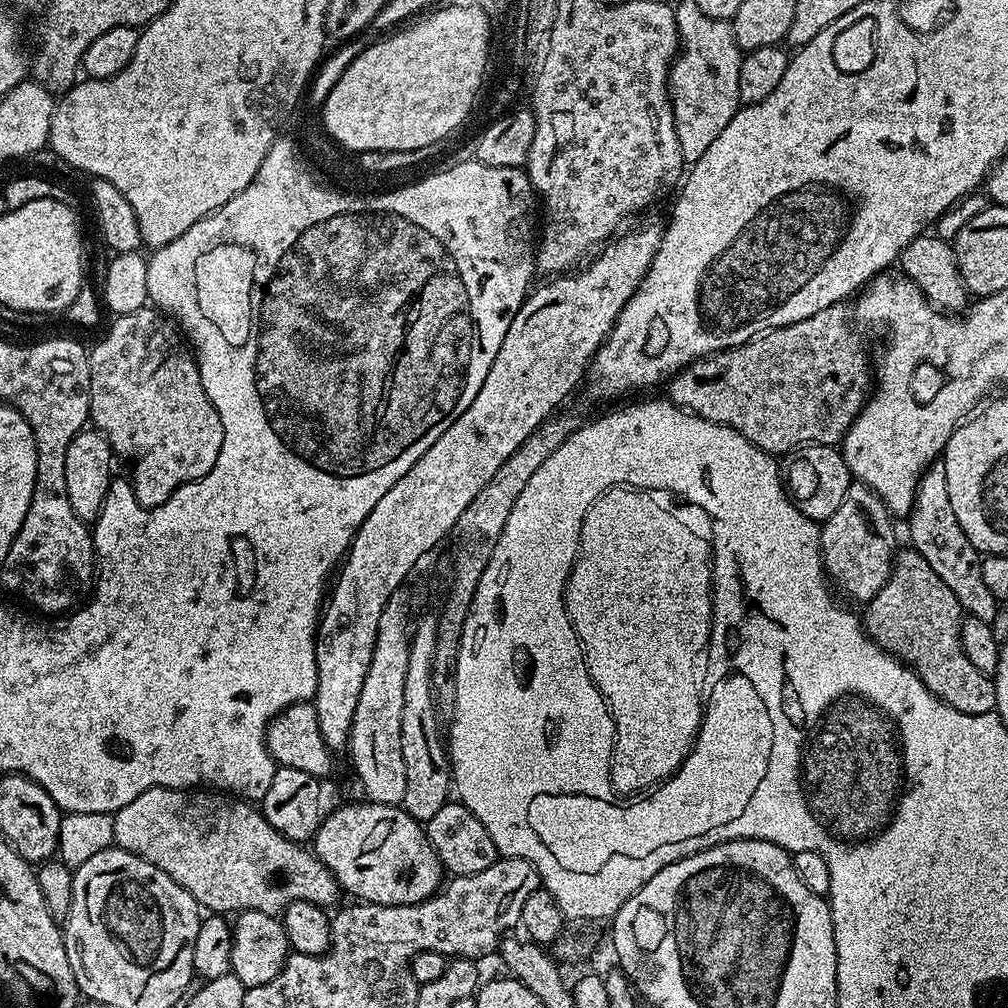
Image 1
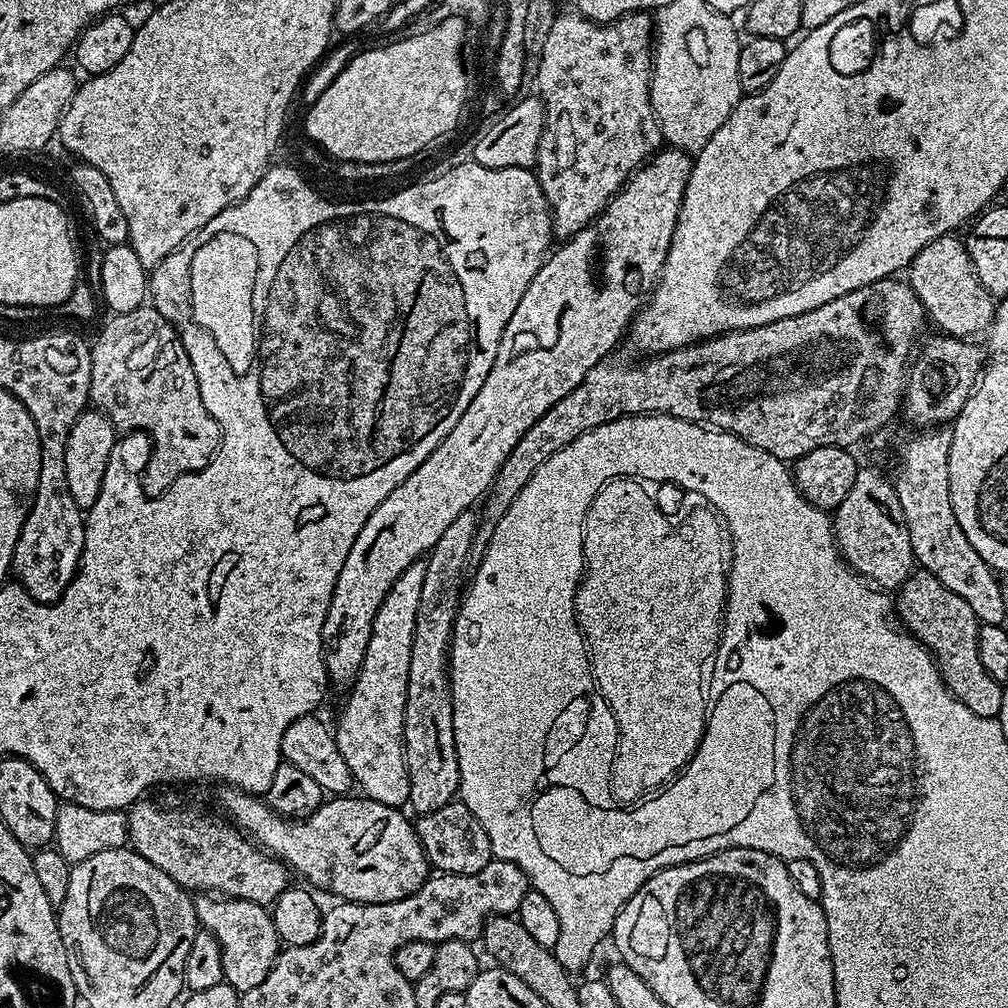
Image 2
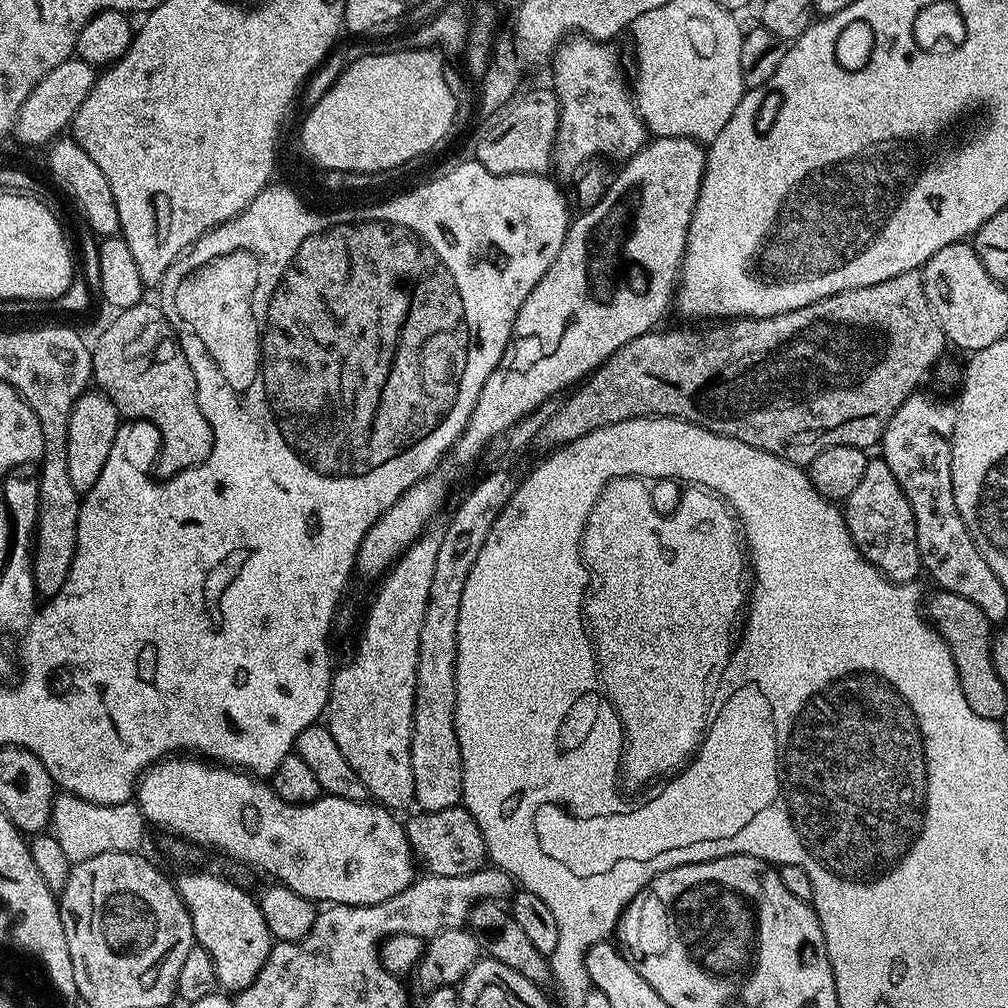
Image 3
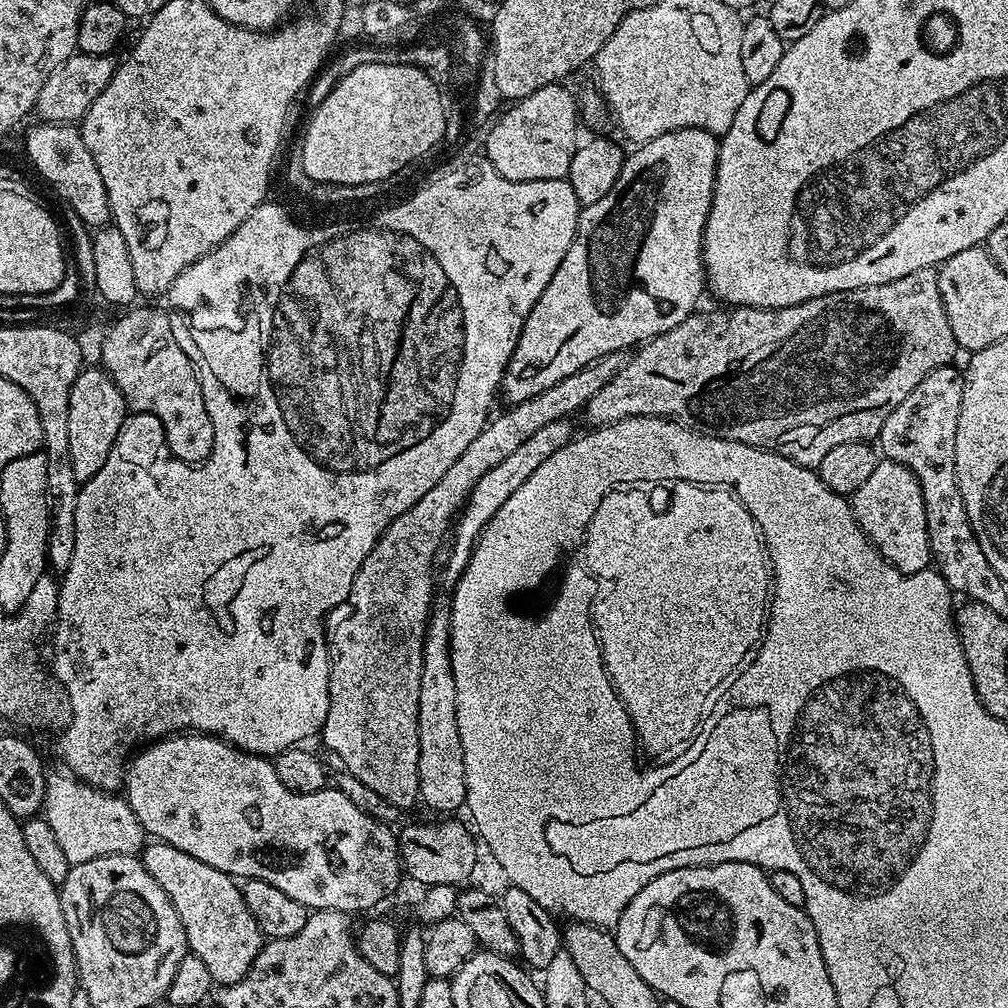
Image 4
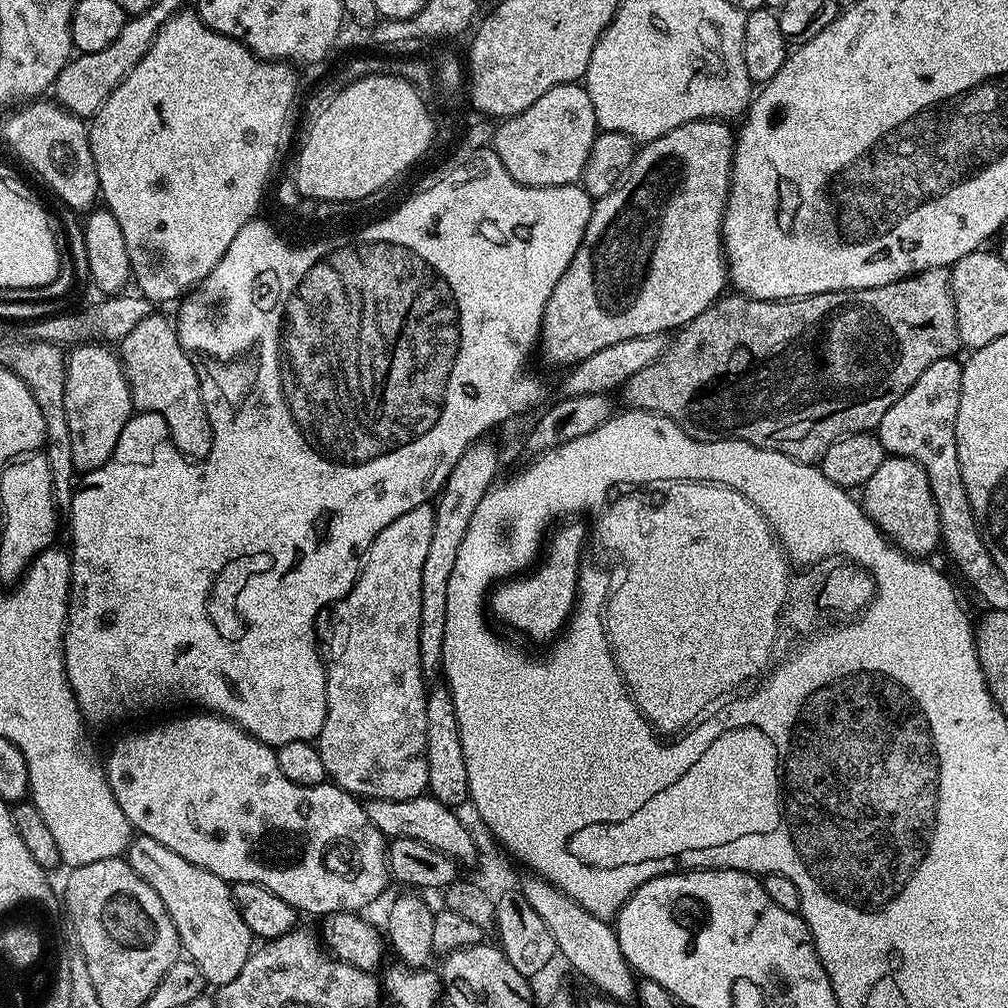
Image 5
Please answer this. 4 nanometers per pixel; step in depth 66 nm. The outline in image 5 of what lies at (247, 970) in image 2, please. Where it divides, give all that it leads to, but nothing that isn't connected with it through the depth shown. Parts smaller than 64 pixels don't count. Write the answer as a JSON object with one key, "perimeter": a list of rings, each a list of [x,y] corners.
{"perimeter":[[[133,835],[126,859],[134,874],[154,886],[154,894],[162,898],[178,930],[181,949],[202,970],[205,981],[219,986],[238,978],[253,950],[254,937],[246,922],[242,922],[242,914],[238,914],[229,881],[210,874],[202,866],[194,866],[194,862],[186,862],[182,854],[174,854],[174,850],[149,836]]]}

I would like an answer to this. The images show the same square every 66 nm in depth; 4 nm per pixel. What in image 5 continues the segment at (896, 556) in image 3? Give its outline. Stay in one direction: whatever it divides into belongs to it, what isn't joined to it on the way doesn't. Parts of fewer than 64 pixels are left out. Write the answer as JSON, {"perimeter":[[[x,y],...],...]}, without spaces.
{"perimeter":[[[885,455],[882,466],[862,486],[864,513],[880,527],[881,533],[901,553],[912,558],[924,558],[940,544],[940,520],[930,494],[930,482],[918,462],[901,456]]]}

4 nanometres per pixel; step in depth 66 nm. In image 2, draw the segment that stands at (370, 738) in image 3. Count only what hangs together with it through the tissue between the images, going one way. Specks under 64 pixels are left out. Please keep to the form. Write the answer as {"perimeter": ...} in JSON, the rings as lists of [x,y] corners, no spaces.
{"perimeter":[[[418,559],[406,570],[402,570],[398,582],[390,586],[390,594],[386,594],[374,618],[370,646],[366,646],[366,658],[362,662],[362,670],[356,675],[356,681],[347,689],[348,701],[340,712],[340,721],[334,724],[338,749],[352,771],[358,788],[360,786],[359,791],[367,799],[377,800],[391,808],[407,805],[410,798],[410,774],[404,764],[404,711],[410,678],[410,654],[414,646],[414,620],[418,618],[418,602],[422,599],[424,578],[426,578],[426,566],[423,559]]]}

